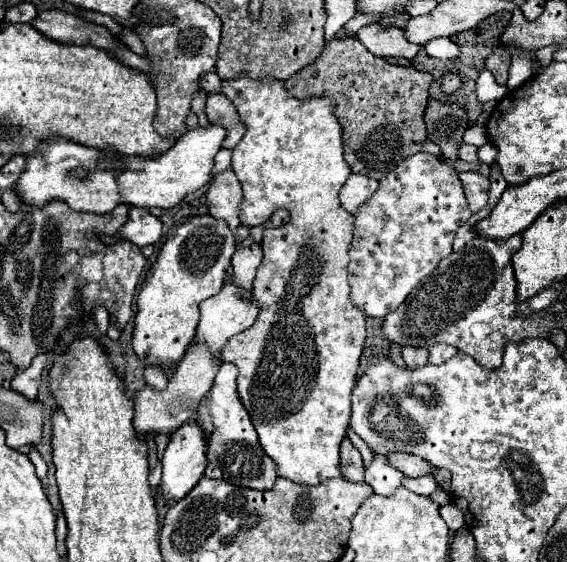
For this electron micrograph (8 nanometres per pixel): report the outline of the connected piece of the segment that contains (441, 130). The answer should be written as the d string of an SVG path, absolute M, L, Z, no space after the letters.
M429 100L425 124L429 138L441 148L441 154L455 160L463 132L467 130L467 118L463 108L457 104L441 104L437 100Z

